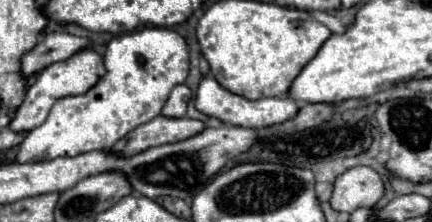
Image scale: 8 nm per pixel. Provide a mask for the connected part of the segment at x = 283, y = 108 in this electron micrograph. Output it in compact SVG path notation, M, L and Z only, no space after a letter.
M203 76L195 96L195 108L207 116L219 118L225 124L243 126L243 128L265 128L277 122L285 122L297 114L297 104L291 98L263 98L261 102L251 102L243 96L237 96L225 90L213 76Z

